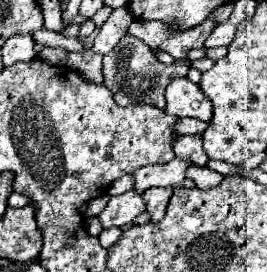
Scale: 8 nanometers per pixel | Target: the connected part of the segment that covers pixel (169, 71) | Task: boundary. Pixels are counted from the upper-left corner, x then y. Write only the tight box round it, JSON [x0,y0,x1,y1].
[102,35,190,109]

